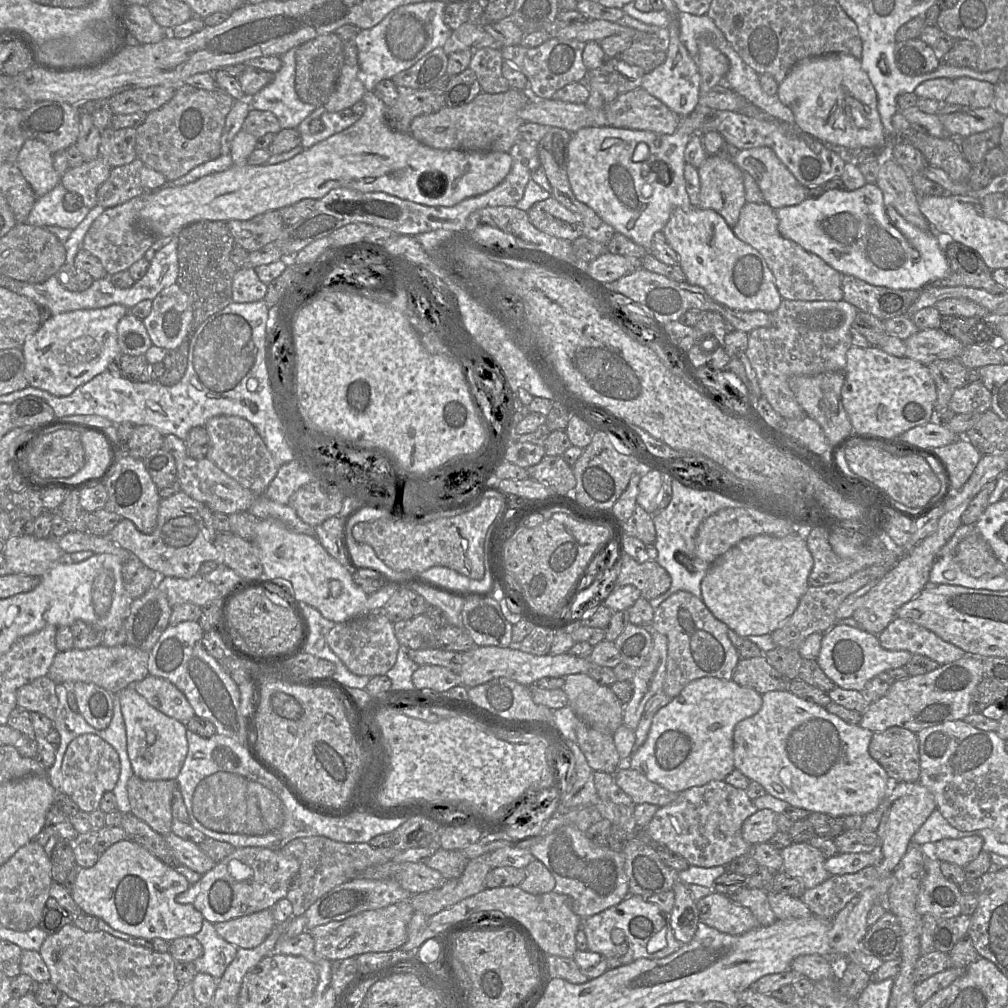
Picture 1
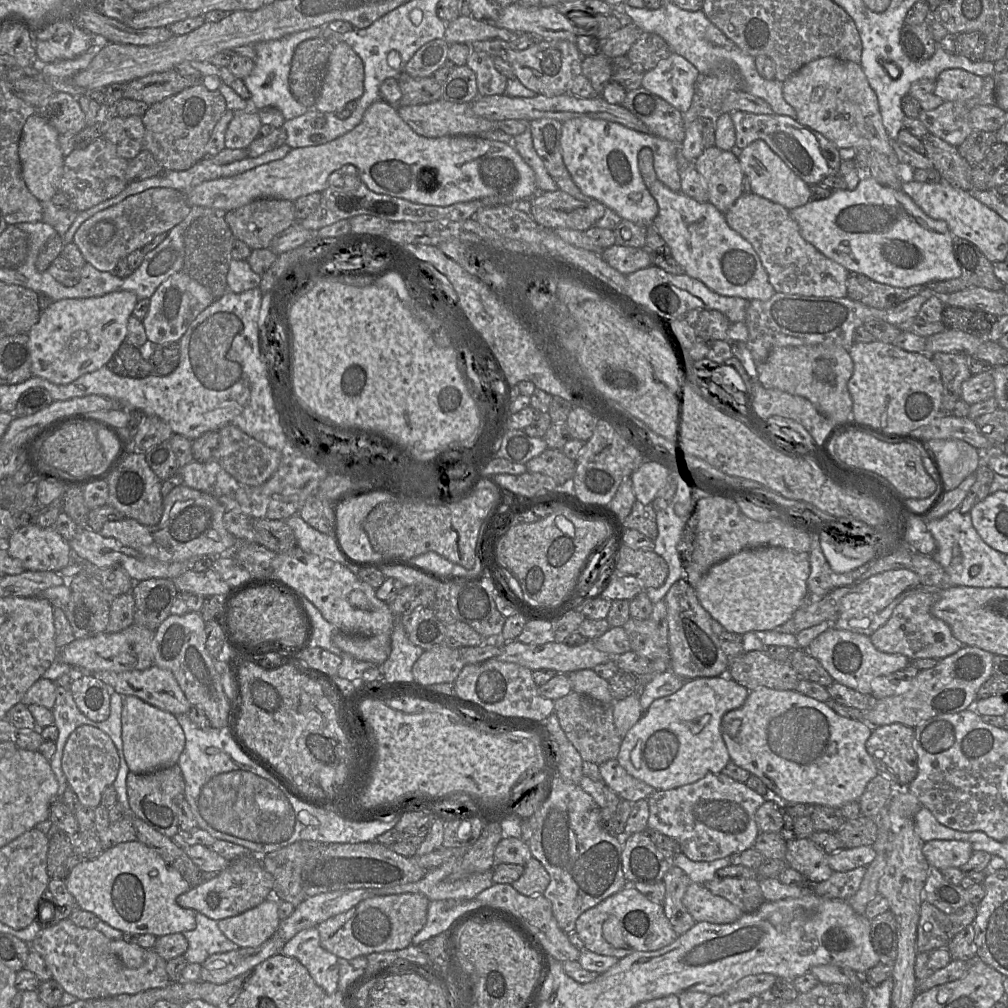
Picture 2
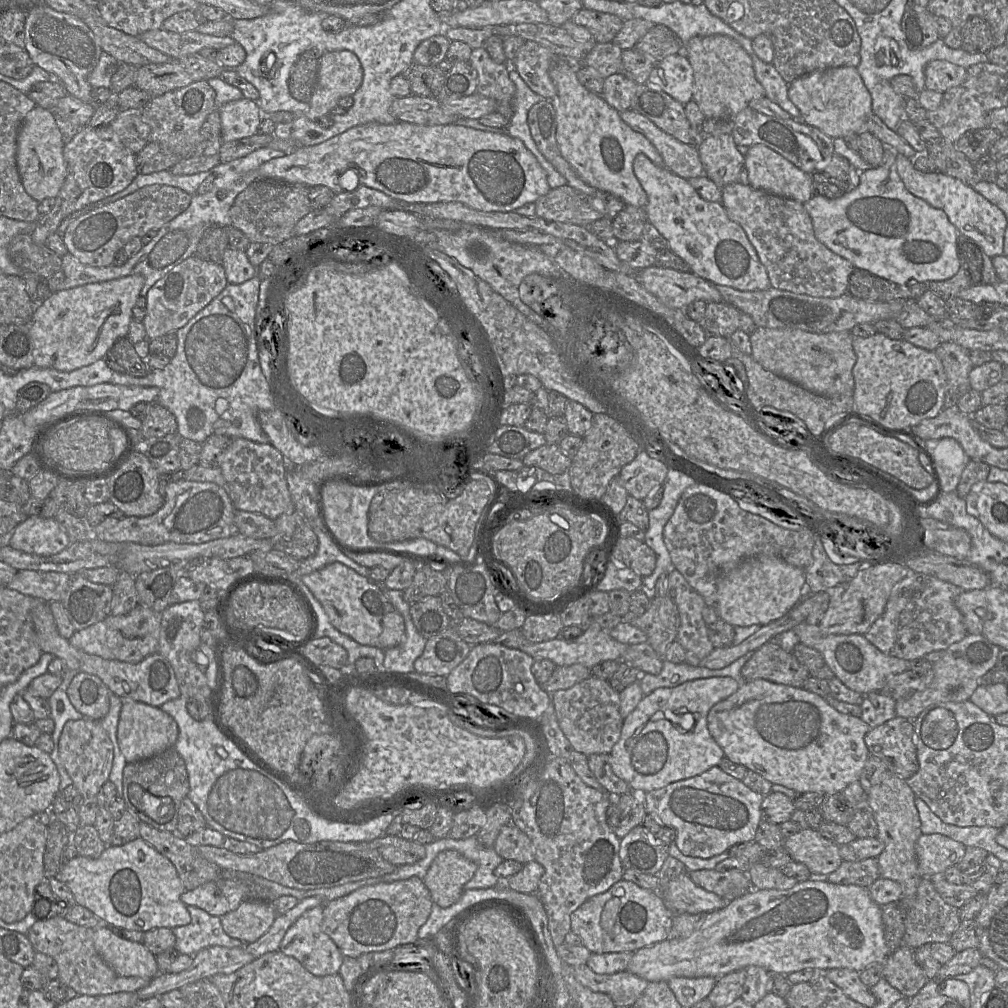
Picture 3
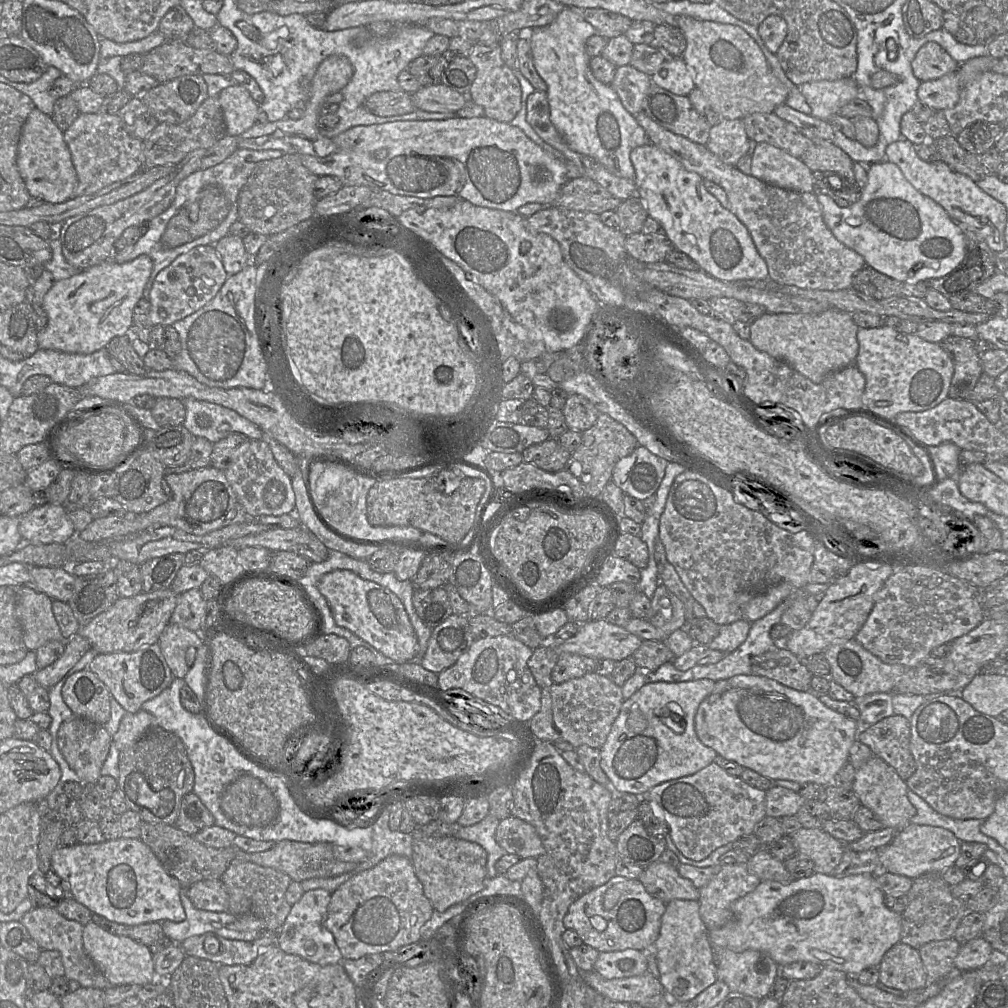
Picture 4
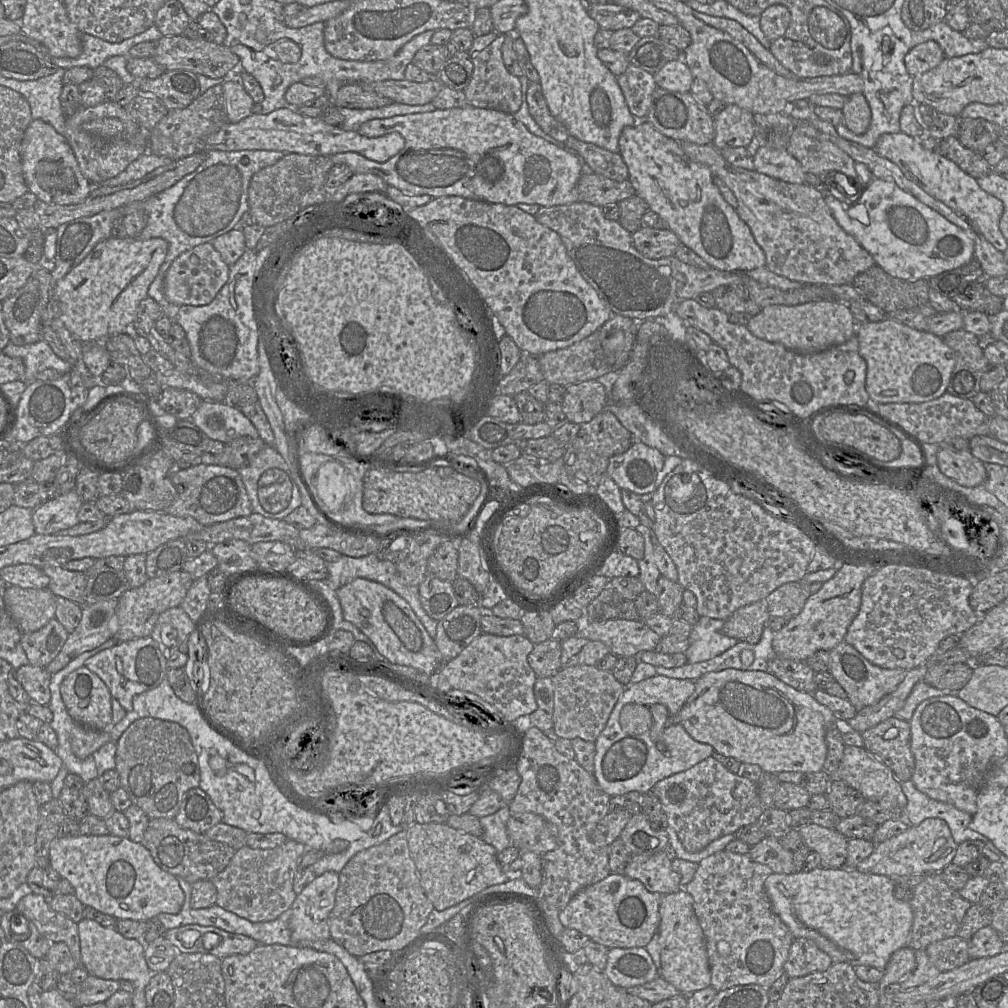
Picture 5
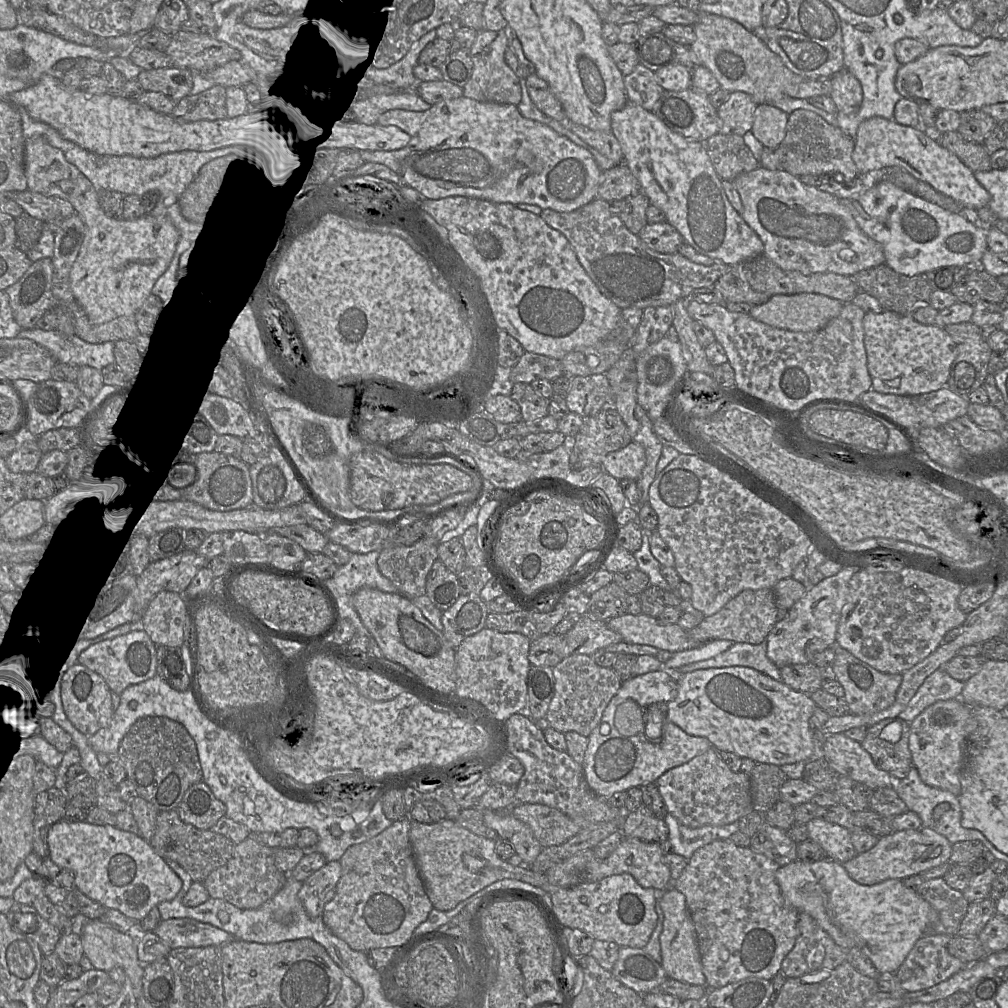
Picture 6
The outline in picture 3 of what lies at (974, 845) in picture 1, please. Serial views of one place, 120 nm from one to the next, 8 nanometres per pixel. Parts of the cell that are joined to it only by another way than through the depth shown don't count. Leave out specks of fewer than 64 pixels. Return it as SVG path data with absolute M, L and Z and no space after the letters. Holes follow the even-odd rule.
M922 834L917 840L916 856L922 877L943 875L952 866L957 866L965 855L966 847L942 834Z

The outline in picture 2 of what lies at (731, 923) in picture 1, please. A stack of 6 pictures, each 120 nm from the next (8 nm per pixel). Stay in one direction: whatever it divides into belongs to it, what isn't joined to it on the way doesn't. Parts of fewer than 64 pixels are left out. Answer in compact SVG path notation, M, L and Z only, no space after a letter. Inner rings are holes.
M690 883L683 905L695 922L727 924L736 921L743 912L728 900L712 894L702 884Z

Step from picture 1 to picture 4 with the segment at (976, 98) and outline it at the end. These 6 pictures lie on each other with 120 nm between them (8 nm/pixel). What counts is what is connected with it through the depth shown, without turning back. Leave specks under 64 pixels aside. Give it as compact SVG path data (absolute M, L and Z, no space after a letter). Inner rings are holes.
M928 42L915 55L912 71L921 82L935 80L957 69L956 62L938 43Z

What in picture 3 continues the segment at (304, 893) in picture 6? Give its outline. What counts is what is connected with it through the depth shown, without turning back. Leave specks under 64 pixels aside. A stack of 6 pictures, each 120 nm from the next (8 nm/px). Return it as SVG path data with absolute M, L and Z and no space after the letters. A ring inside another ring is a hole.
M324 906L313 907L304 912L286 931L279 950L297 959L315 976L332 975L339 972L344 956L334 941L322 930Z

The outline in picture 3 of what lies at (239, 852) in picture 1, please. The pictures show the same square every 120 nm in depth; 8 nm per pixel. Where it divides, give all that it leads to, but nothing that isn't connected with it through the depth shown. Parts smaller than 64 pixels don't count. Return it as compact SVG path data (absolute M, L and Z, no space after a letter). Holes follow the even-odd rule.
M221 878L205 883L193 890L185 890L181 901L198 907L208 914L222 917L248 899L248 886L238 881Z

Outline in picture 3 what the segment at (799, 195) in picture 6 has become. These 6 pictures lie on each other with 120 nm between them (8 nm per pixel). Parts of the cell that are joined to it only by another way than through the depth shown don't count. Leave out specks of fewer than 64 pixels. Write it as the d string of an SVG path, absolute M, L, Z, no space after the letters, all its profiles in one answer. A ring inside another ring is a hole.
M631 109L619 112L621 119L634 131L643 134L657 149L664 160L664 167L675 175L686 180L690 178L705 176L705 171L701 163L698 148L695 145L683 143L673 136L658 128L645 116ZM738 181L722 189L721 204L729 219L738 223L745 231L759 260L767 270L772 287L813 297L828 298L840 297L848 292L849 276L855 267L817 240L811 217L803 203L755 189L749 184L744 185Z

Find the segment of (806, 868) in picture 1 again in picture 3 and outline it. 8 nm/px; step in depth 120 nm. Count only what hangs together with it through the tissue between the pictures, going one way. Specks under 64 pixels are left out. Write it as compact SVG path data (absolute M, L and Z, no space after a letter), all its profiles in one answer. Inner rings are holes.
M801 829L787 837L783 847L793 861L806 865L812 877L824 880L843 861L840 846L823 837L817 829Z

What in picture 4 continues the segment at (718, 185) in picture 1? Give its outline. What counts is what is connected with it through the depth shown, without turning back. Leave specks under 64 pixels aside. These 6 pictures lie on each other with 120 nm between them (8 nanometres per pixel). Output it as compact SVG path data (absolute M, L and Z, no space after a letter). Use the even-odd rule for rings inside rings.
M721 119L710 128L705 145L724 163L736 166L739 159L748 154L749 143L742 119Z

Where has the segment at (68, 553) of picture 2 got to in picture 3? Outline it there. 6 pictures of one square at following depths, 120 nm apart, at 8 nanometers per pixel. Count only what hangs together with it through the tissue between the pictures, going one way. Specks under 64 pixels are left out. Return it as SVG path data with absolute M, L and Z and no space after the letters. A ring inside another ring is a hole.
M29 516L6 538L14 549L40 555L55 555L71 543L68 535L55 518Z

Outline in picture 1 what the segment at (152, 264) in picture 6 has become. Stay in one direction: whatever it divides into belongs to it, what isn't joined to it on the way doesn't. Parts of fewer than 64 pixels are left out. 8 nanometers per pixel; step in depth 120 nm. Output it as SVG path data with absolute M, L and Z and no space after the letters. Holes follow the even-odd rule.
M36 139L25 140L18 153L18 168L37 197L44 196L60 183L53 156L47 145ZM113 304L50 316L22 345L24 373L29 386L64 397L107 370L108 365L120 354L117 324L129 310L123 305Z

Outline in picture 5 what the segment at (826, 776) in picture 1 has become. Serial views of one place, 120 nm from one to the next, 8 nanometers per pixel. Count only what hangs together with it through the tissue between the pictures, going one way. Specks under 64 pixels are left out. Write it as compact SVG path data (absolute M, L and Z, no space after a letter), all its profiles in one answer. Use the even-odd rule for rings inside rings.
M728 668L706 673L695 680L694 693L674 718L674 722L680 723L696 741L711 745L716 753L741 763L757 764L764 772L778 774L823 770L827 756L825 735L837 719L813 694L793 688L771 672Z

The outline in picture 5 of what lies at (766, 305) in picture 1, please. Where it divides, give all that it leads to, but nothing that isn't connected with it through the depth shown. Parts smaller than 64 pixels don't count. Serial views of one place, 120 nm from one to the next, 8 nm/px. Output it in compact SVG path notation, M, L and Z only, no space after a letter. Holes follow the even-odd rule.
M639 120L635 125L627 126L621 131L618 146L619 153L627 165L629 172L628 179L635 190L635 195L643 199L647 203L648 209L658 214L666 222L667 228L678 236L682 244L693 250L698 256L706 261L711 268L723 271L749 271L766 265L766 256L764 251L756 243L749 226L739 217L736 209L724 200L718 187L714 183L714 176L709 168L689 159L681 148L680 142L664 136L648 121Z

